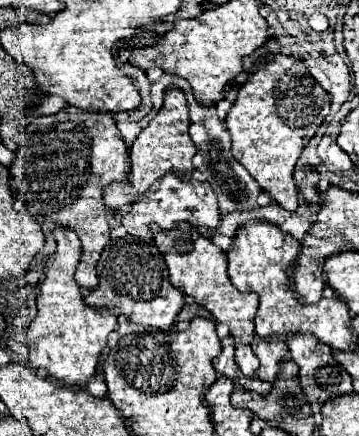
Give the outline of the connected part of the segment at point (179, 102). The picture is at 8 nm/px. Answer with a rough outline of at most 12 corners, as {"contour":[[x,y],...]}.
{"contour":[[186,97],[164,105],[130,147],[124,183],[104,189],[104,205],[128,209],[162,175],[188,177],[196,147]]}

